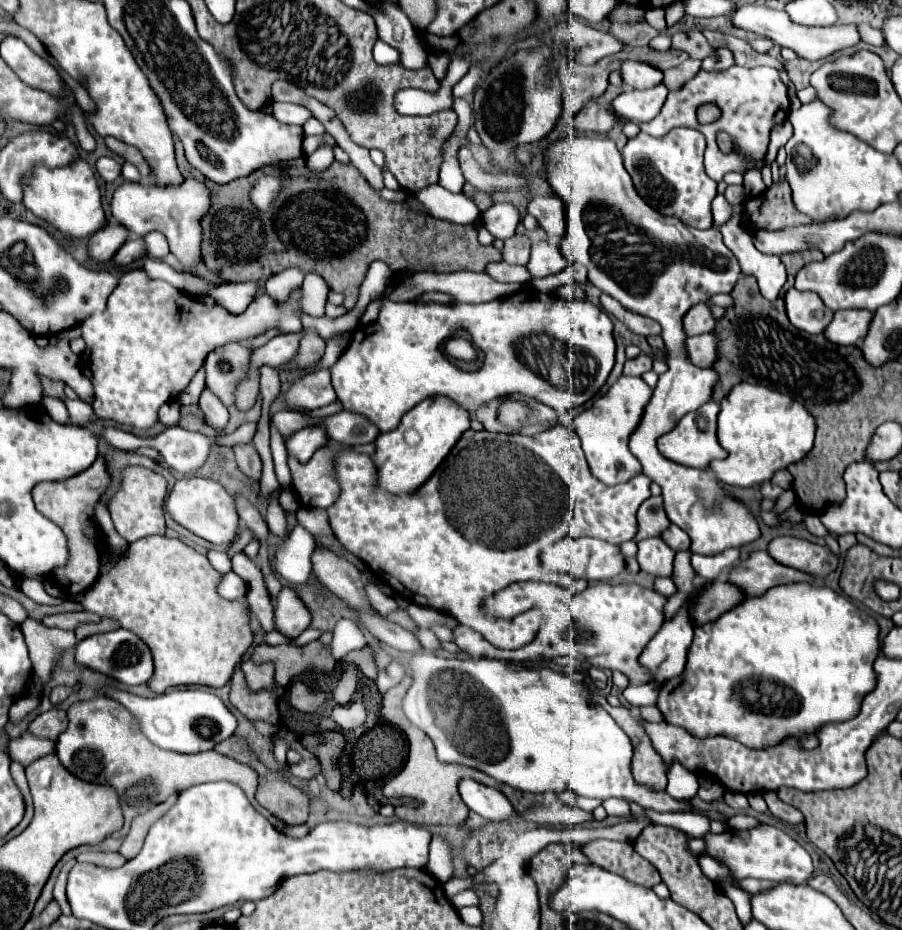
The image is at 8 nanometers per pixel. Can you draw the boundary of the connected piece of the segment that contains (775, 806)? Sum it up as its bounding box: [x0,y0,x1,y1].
[764,792,804,824]

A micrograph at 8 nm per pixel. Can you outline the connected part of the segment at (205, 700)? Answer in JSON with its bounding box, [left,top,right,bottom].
[110,688,236,754]

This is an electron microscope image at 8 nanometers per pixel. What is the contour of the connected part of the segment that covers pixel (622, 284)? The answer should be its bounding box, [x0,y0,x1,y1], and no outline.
[544,134,760,556]

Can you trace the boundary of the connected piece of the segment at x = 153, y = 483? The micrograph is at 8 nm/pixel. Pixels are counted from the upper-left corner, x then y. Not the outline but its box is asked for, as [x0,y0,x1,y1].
[110,466,166,542]

